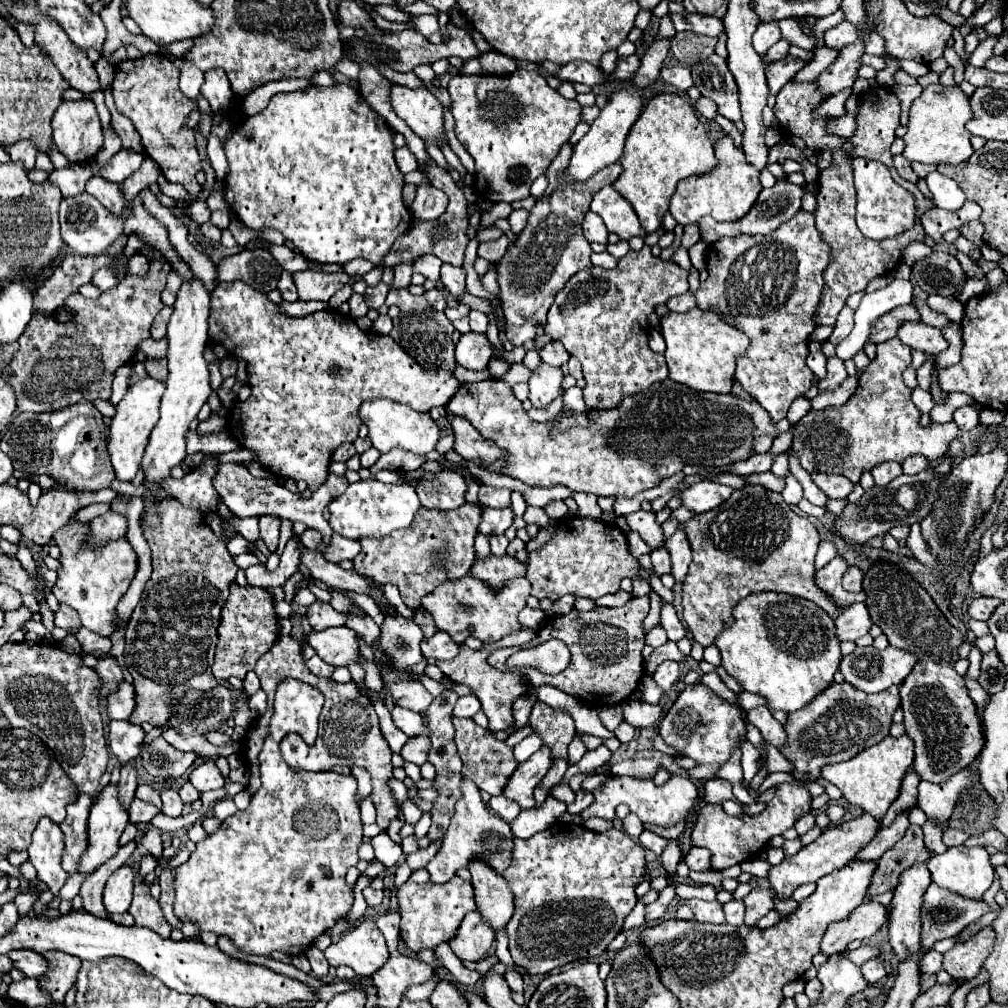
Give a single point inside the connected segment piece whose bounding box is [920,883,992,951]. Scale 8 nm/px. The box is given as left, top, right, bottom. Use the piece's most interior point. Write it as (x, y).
(944, 914)

